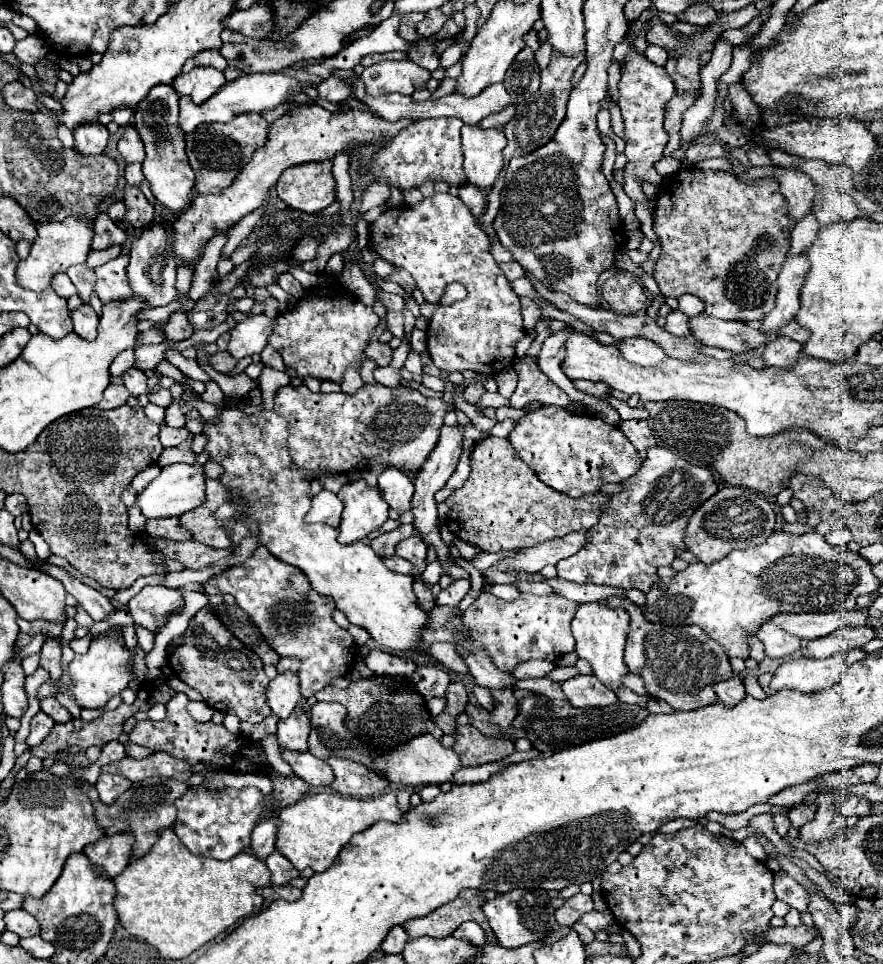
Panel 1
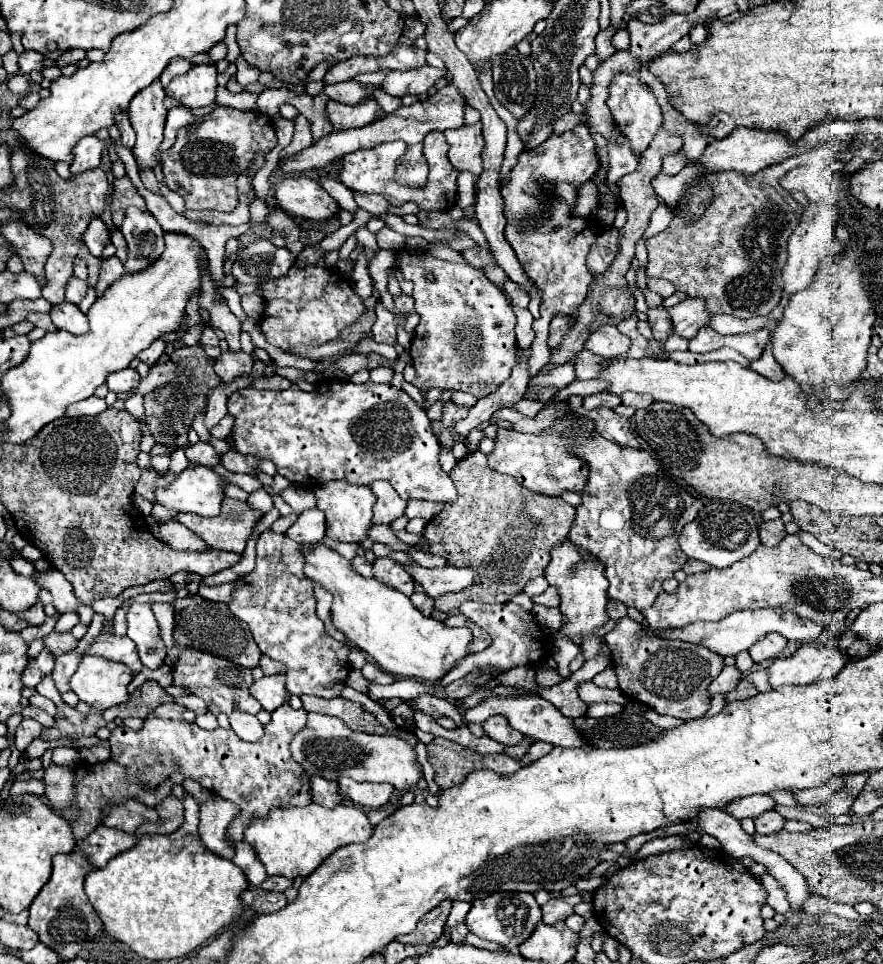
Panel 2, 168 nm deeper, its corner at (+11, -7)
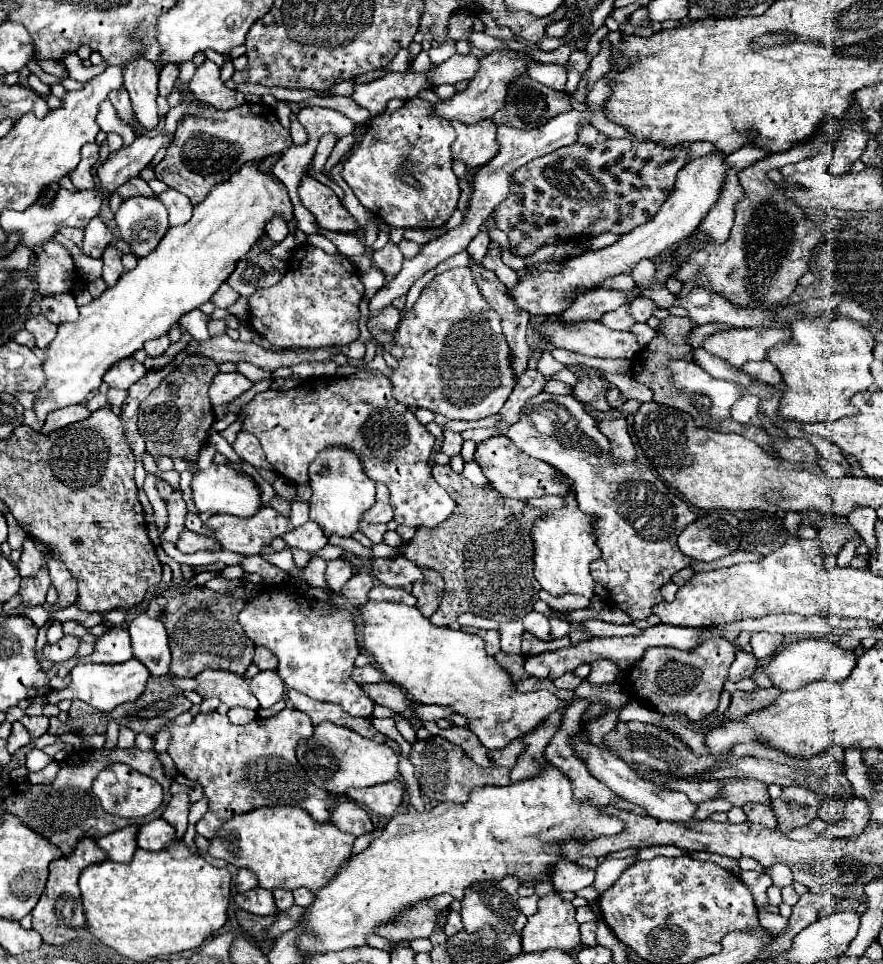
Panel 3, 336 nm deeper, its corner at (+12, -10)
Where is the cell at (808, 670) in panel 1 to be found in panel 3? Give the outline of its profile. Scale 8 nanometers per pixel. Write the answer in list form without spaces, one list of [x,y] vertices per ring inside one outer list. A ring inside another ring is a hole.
[[[805,638],[797,640],[791,646],[783,648],[781,652],[775,654],[775,658],[765,666],[767,676],[771,678],[773,686],[779,690],[795,690],[801,688],[809,682],[817,680],[835,680],[841,682],[845,680],[855,666],[855,654],[849,650],[843,650],[835,642],[829,642],[825,638]]]

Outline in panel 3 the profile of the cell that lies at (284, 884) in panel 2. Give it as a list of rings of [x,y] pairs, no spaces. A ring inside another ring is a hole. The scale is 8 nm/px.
[[[277,888],[277,890],[273,890],[273,896],[275,896],[275,906],[277,906],[279,912],[287,910],[293,904],[293,892],[291,890]]]

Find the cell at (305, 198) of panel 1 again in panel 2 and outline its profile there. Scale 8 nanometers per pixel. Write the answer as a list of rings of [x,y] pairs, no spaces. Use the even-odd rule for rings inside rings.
[[[290,177],[278,183],[276,201],[278,207],[292,217],[310,221],[328,221],[340,211],[338,203],[320,187],[320,183],[308,177]]]

